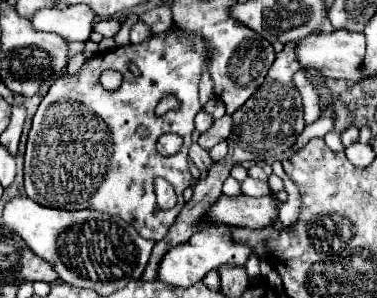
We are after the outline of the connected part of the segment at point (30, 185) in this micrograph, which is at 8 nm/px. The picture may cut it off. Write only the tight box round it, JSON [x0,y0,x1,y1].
[24,24,210,242]

